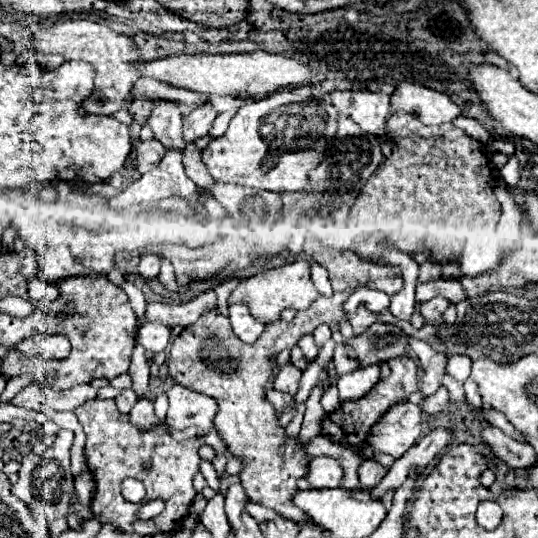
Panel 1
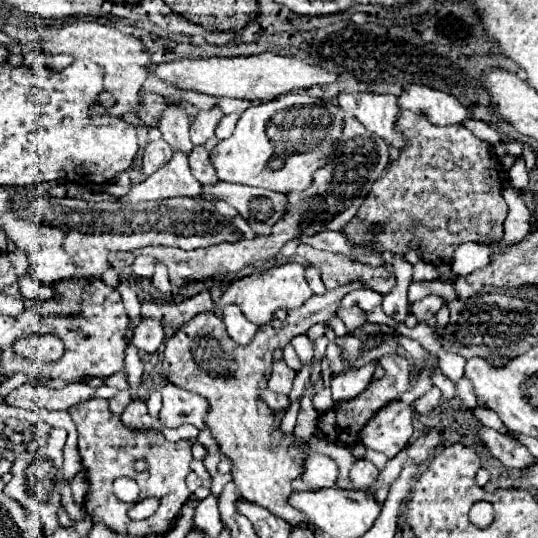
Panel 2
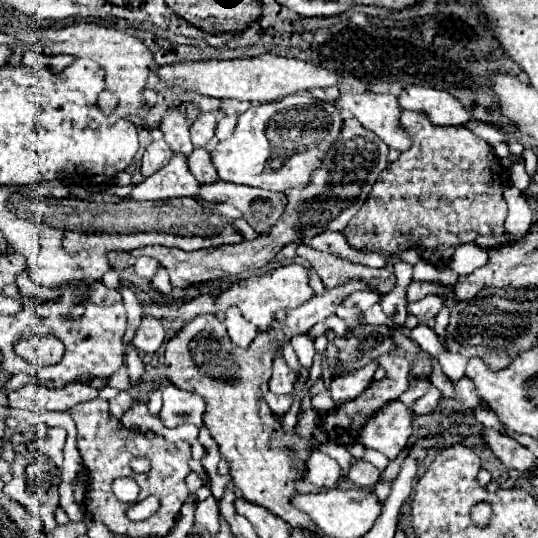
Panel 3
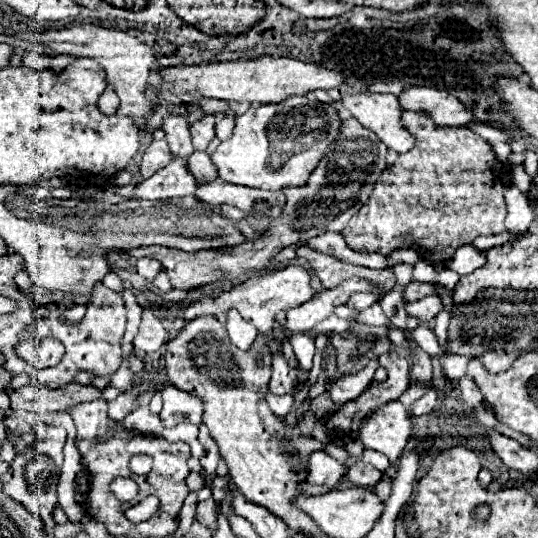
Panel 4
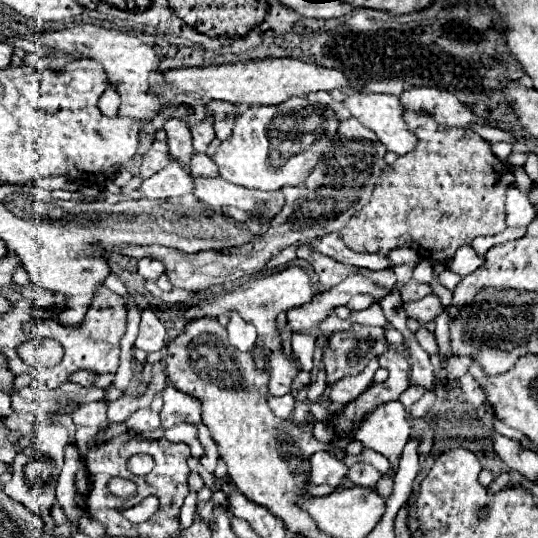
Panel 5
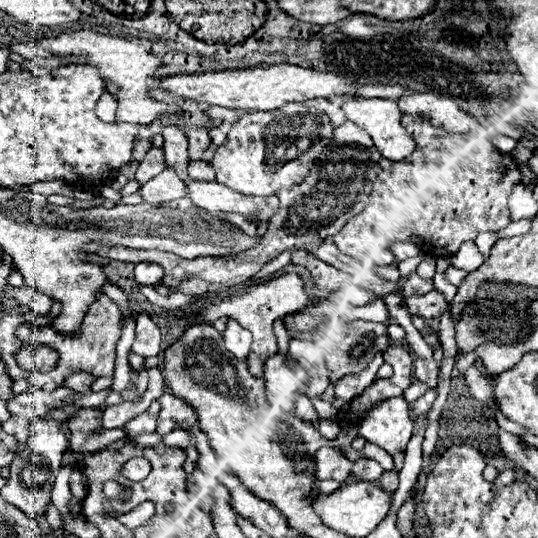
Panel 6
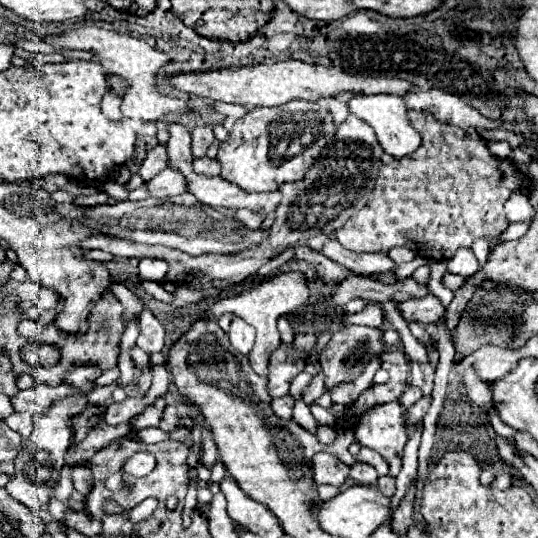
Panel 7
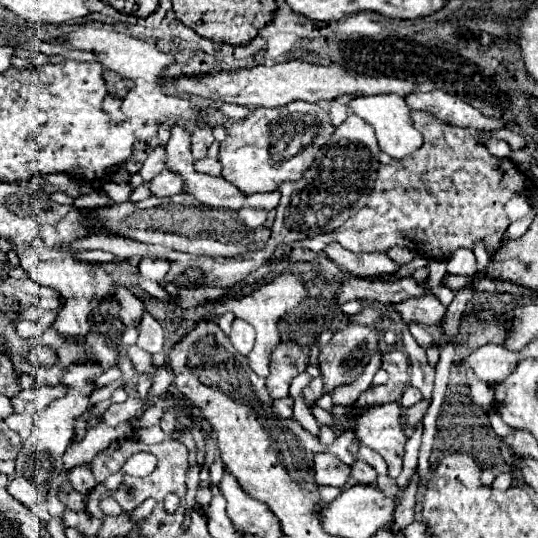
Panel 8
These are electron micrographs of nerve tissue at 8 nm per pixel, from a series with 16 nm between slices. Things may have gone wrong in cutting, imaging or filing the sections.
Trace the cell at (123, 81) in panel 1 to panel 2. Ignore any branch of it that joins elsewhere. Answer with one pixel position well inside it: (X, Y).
(125, 59)

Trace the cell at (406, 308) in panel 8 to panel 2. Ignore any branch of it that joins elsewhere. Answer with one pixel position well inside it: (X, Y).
(426, 310)

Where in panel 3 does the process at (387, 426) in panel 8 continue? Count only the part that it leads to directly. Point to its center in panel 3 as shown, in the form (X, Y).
(390, 431)

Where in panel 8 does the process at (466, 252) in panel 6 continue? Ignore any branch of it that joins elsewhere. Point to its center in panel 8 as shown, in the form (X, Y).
(462, 263)

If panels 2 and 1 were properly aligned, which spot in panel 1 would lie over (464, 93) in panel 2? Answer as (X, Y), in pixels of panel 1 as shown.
(457, 92)

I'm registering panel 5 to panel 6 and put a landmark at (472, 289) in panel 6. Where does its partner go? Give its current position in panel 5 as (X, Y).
(468, 294)

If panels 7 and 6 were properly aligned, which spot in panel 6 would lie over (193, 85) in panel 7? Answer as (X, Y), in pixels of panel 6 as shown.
(189, 90)

